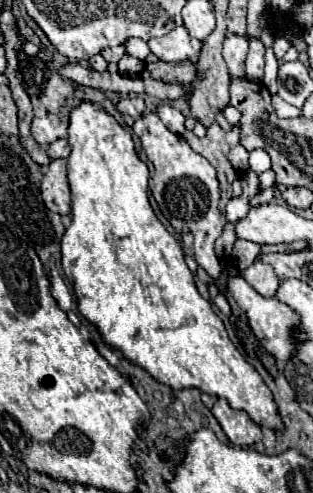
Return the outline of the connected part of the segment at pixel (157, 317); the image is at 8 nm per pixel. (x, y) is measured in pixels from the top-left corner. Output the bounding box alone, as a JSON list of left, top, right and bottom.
[62,103,280,431]

